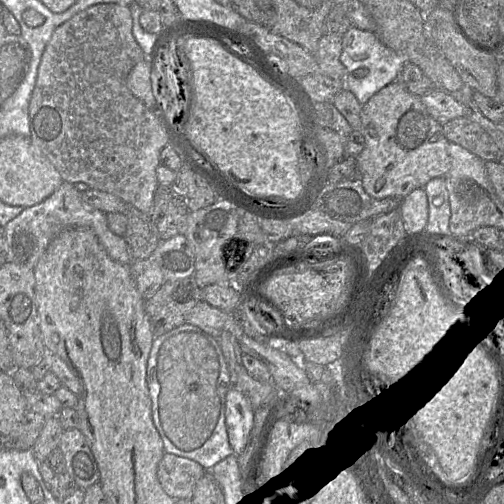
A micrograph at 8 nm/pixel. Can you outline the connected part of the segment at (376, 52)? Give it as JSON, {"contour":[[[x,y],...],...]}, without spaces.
{"contour":[[[351,26],[342,36],[340,62],[347,71],[345,88],[352,92],[363,105],[382,88],[398,80],[407,59],[402,53],[386,47],[375,32]]]}

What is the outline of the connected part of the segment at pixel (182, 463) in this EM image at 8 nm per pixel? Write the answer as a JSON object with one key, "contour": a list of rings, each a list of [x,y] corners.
{"contour":[[[165,453],[158,464],[157,477],[167,495],[176,500],[191,500],[196,483],[206,472],[193,460]]]}

